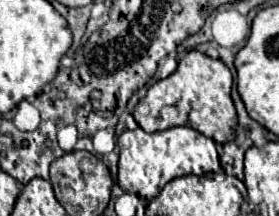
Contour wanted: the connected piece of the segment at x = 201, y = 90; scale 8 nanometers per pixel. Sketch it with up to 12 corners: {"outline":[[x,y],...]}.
{"outline":[[188,51],[132,115],[148,133],[186,125],[234,139],[232,73]]}

